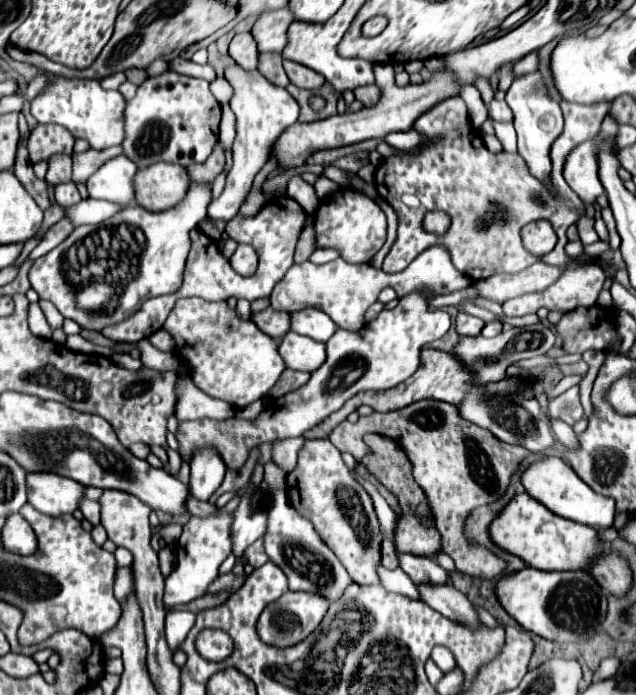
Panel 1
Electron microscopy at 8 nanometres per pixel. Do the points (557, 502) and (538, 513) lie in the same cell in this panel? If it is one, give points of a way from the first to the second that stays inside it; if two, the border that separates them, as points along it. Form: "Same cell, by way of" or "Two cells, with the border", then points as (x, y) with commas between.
Two cells, with the border (526, 492), (538, 500), (538, 502), (544, 504), (550, 512), (574, 522), (593, 526), (599, 530)

